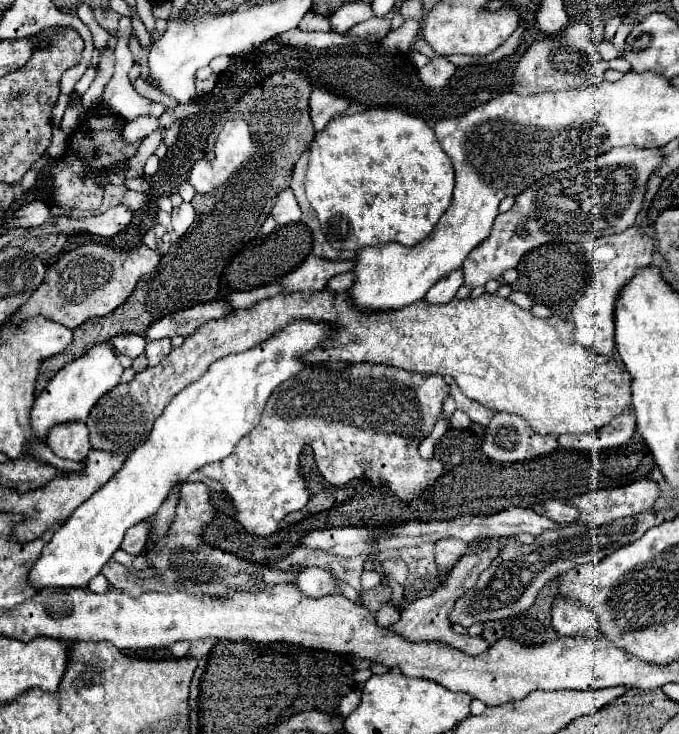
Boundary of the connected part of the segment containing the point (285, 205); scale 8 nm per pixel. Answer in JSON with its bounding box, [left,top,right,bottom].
[271,187,301,225]

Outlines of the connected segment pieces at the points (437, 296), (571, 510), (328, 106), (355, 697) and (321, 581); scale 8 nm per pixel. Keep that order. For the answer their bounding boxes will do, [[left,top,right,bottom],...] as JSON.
[[425,269,463,305],[543,499,581,525],[309,89,349,131],[339,689,361,717],[293,567,335,599]]

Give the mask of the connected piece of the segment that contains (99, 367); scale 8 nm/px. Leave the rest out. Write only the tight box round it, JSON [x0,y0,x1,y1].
[31,343,123,441]

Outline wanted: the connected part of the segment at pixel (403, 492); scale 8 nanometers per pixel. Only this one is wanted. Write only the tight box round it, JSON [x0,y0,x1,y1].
[199,363,449,535]

